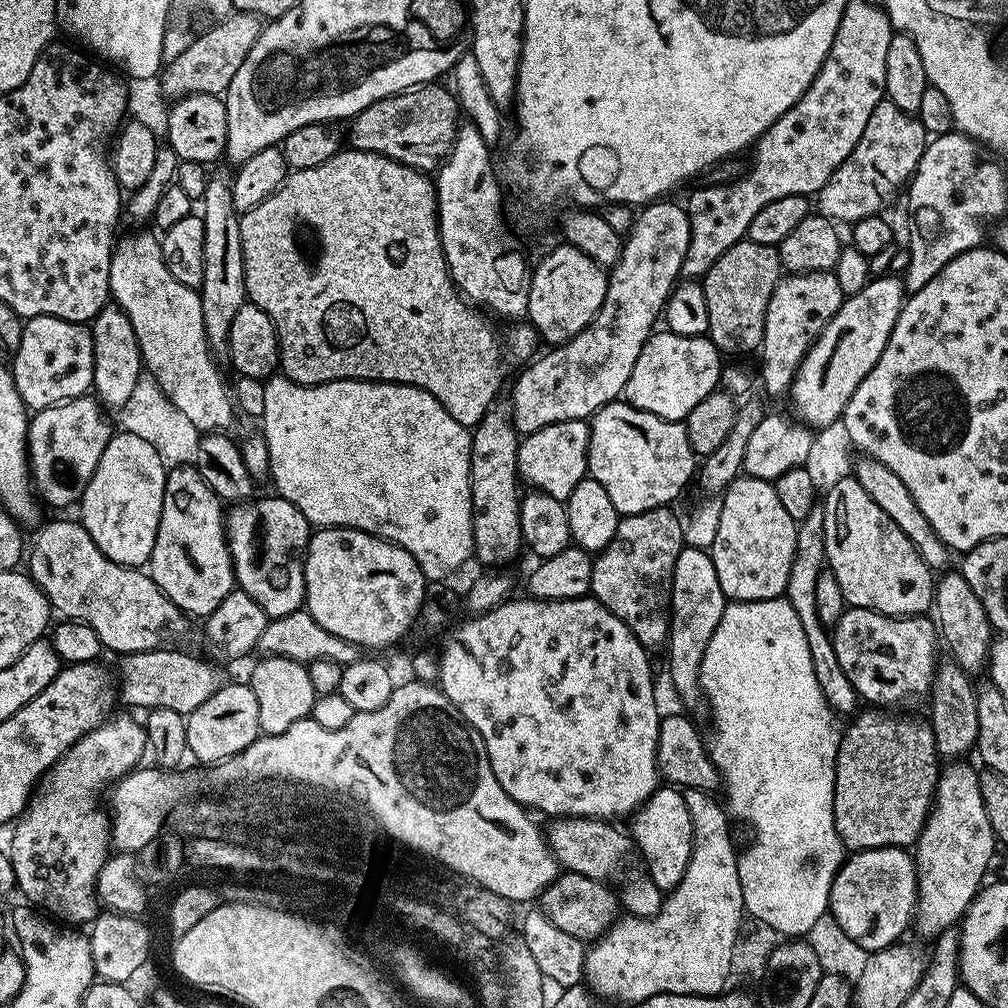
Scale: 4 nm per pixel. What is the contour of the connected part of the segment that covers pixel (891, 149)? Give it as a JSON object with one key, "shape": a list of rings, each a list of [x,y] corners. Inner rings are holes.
{"shape":[[[886,98],[880,100],[878,106],[874,106],[874,114],[870,114],[870,122],[866,122],[866,130],[862,130],[862,138],[858,138],[858,146],[850,150],[850,154],[834,170],[826,186],[820,188],[819,215],[826,216],[833,222],[841,222],[840,220],[855,222],[867,216],[881,215],[885,211],[883,208],[894,203],[896,195],[899,192],[901,195],[902,189],[911,181],[929,139],[929,133],[913,113],[898,110],[898,106],[894,106],[894,102]]]}

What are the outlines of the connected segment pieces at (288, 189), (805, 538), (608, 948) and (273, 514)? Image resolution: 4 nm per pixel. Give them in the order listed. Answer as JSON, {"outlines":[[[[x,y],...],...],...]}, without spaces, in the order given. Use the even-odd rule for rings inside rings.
{"outlines":[[[[349,147],[334,154],[322,166],[289,171],[288,176],[265,200],[259,201],[240,216],[242,254],[244,255],[244,291],[251,303],[257,304],[276,327],[280,343],[280,368],[295,384],[325,384],[331,380],[379,380],[394,384],[409,384],[421,388],[441,404],[462,427],[469,430],[493,407],[492,399],[504,384],[504,348],[492,329],[493,321],[481,309],[460,295],[440,241],[440,224],[436,221],[436,186],[423,171],[411,168],[377,152],[360,152]]],[[[817,506],[810,510],[810,514],[806,514],[806,518],[799,521],[796,529],[796,553],[794,554],[794,562],[790,566],[790,580],[788,582],[788,591],[786,598],[790,602],[790,606],[794,606],[794,614],[798,614],[798,622],[802,622],[802,630],[806,630],[806,642],[810,646],[810,662],[814,662],[814,678],[818,678],[818,686],[822,690],[822,694],[826,698],[826,702],[835,710],[837,714],[849,714],[857,711],[858,697],[854,686],[850,682],[850,678],[846,678],[846,670],[842,670],[842,666],[838,663],[838,654],[834,654],[834,646],[832,645],[832,637],[829,629],[818,618],[818,606],[814,606],[814,586],[818,586],[818,574],[825,567],[824,559],[824,509]]],[[[693,788],[683,789],[687,809],[690,812],[690,819],[693,823],[693,842],[692,857],[689,860],[689,866],[686,868],[685,876],[678,882],[675,889],[669,891],[664,898],[664,905],[660,907],[660,912],[653,916],[633,916],[625,915],[623,918],[617,919],[616,923],[595,941],[587,949],[587,956],[584,964],[584,975],[586,984],[589,989],[601,1001],[617,1000],[620,1004],[632,1004],[639,1006],[642,1001],[654,998],[658,994],[682,994],[683,996],[718,996],[721,995],[729,987],[728,979],[733,979],[734,973],[731,966],[731,955],[736,947],[736,940],[742,933],[740,923],[746,920],[744,910],[744,899],[742,898],[742,882],[738,878],[738,851],[732,845],[732,832],[728,829],[729,813],[726,811],[725,805],[716,801],[715,795],[703,792],[702,790],[694,790]]],[[[269,494],[265,500],[256,499],[249,498],[243,502],[233,503],[224,517],[224,533],[228,535],[232,569],[236,575],[235,587],[250,594],[250,598],[254,598],[254,602],[262,606],[262,610],[269,618],[282,618],[305,607],[304,554],[308,551],[310,525],[302,510],[298,510],[280,496]]]]}

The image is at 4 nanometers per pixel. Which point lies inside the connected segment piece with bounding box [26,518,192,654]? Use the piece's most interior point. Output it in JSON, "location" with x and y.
{"location":[130,613]}

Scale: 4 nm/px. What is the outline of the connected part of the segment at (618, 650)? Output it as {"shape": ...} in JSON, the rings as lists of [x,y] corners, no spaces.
{"shape":[[[591,595],[579,596],[573,600],[514,600],[508,598],[488,612],[473,615],[465,624],[457,623],[447,633],[444,645],[438,649],[440,662],[439,687],[443,688],[446,698],[482,734],[494,778],[525,809],[537,808],[548,818],[561,816],[591,816],[593,820],[615,821],[615,816],[631,817],[638,808],[647,802],[661,783],[658,750],[660,749],[661,718],[654,706],[654,669],[648,665],[649,653],[640,645],[638,638],[606,606],[602,606]]]}

